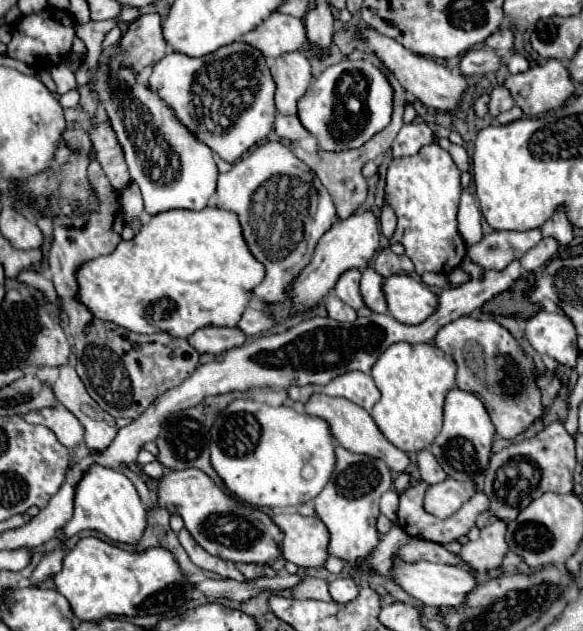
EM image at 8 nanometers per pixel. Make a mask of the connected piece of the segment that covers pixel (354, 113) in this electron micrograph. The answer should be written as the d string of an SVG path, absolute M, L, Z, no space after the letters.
M368 58L340 60L328 66L308 88L304 100L298 104L298 118L304 128L328 152L360 148L374 134L384 130L392 118L394 90L386 74Z

